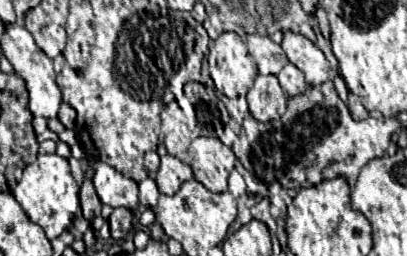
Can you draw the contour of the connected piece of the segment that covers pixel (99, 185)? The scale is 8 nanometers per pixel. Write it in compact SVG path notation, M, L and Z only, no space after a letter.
M92 161L92 183L96 187L96 193L104 205L110 207L126 207L126 209L136 209L138 207L138 185L136 181L124 177L120 171L114 167L102 163L102 161Z

